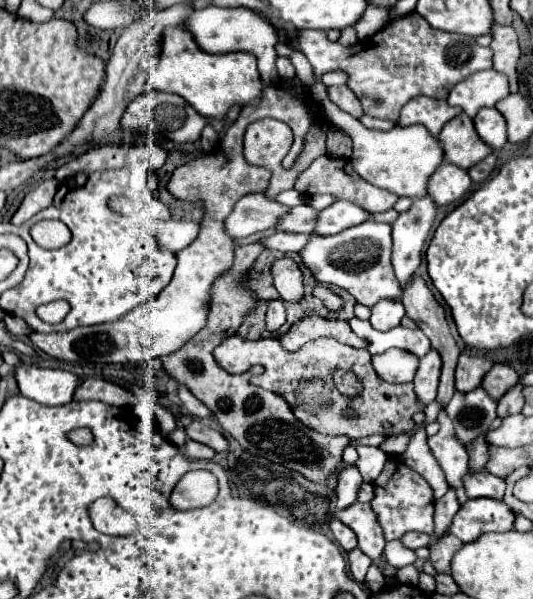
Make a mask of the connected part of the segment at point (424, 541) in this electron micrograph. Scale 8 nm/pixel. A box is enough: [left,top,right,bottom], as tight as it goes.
[401,531,431,549]

